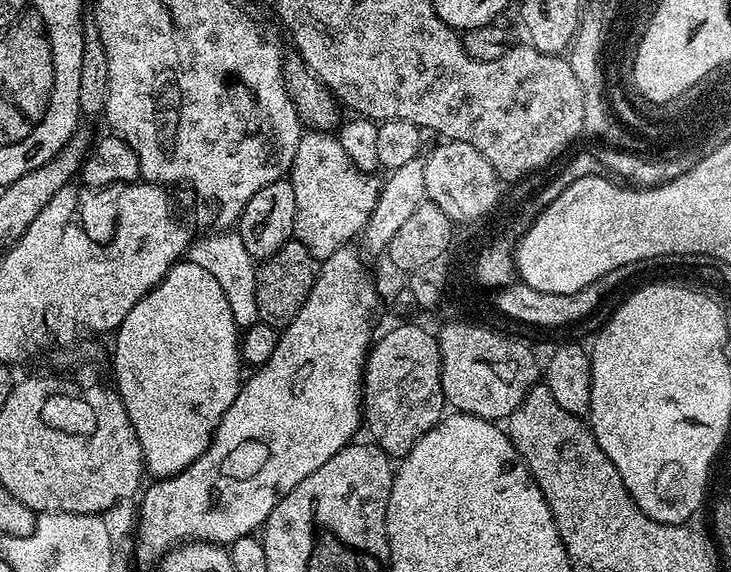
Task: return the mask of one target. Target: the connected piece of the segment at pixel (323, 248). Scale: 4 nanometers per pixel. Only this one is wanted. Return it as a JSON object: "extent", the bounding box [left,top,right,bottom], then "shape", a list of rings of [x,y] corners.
{"extent":[290,130,382,261],"shape":[[[308,130],[301,135],[290,169],[296,207],[292,235],[310,250],[313,261],[330,258],[338,249],[351,245],[352,239],[367,228],[382,187],[375,178],[354,164],[335,135],[324,130]]]}

